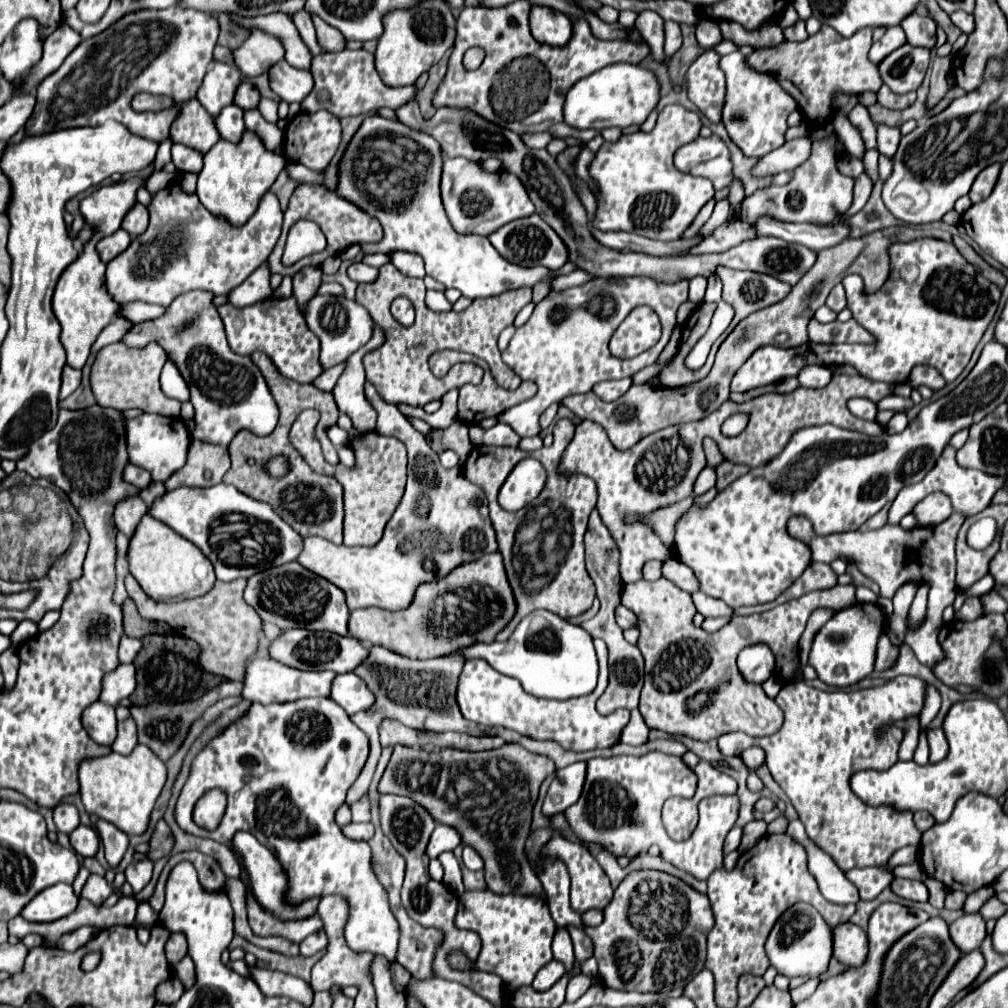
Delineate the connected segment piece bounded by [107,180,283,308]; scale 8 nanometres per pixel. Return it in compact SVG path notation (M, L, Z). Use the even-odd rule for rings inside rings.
M173 180L165 190L153 196L149 214L151 220L147 232L143 236L137 236L131 242L131 248L123 252L123 256L117 256L115 260L111 260L111 264L107 264L107 290L109 294L113 294L115 302L119 304L141 300L167 308L167 304L171 304L179 294L191 290L209 290L215 296L227 294L269 258L281 236L281 226L283 226L283 210L273 192L267 192L267 196L263 196L255 216L251 216L251 220L243 228L227 228L227 224L219 224L215 216L211 216L211 212L207 212L207 208L199 204L199 198L195 194L183 194L179 180ZM163 244L169 250L163 256L163 264L159 270L159 250L163 248Z

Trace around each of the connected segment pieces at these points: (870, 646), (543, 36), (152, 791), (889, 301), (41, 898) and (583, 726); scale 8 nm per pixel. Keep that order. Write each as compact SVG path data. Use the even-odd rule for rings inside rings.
M855 604L835 612L835 616L817 632L809 654L809 664L817 670L819 680L829 686L853 686L871 674L875 666L875 650L881 634L885 634L887 614L879 604Z
M533 6L531 10L531 34L537 42L549 46L569 44L573 38L573 20L557 10L545 6Z
M137 746L129 756L109 752L101 758L85 760L79 766L79 782L83 788L83 806L89 814L115 824L127 836L141 836L149 828L149 818L155 802L165 786L167 768L145 746Z
M937 238L893 244L891 274L879 292L865 294L861 278L845 278L845 284L847 308L853 312L853 318L877 338L875 346L855 346L857 342L825 344L811 340L799 348L761 346L733 376L731 392L747 392L759 386L777 384L785 378L799 376L799 372L811 364L851 364L859 368L865 378L887 384L905 384L915 366L927 364L937 368L947 382L953 382L969 364L971 354L991 324L1001 300L1001 290L993 282L983 278L953 244ZM903 264L915 266L915 278L905 278Z
M55 884L39 892L39 896L35 896L35 900L31 900L23 908L21 916L31 922L53 922L63 916L69 916L77 906L79 896L73 892L73 886Z
M595 640L595 650L599 654L599 684L597 688L583 696L583 698L569 698L569 700L547 700L547 698L535 698L523 690L519 680L505 676L491 668L487 660L467 660L459 684L457 684L457 704L461 714L477 724L483 726L503 726L509 730L515 730L519 734L525 734L535 740L553 740L561 744L565 750L573 752L585 752L585 750L597 750L597 748L609 748L615 746L621 738L623 728L629 722L629 710L617 710L615 714L601 716L595 710L597 698L605 692L609 682L609 650L603 640Z

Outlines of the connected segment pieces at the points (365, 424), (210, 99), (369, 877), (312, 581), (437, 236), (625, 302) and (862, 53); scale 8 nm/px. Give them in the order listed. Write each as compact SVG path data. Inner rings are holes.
M375 326L373 340L367 342L367 348L361 348L359 354L355 352L355 356L347 360L347 368L333 388L339 412L347 414L353 426L363 434L375 430L377 410L371 406L371 402L365 396L365 370L361 358L367 352L371 352L371 348L377 348L381 342L383 342L383 332L379 332L379 328Z
M213 62L199 92L197 100L205 106L211 118L217 118L225 106L231 106L235 92L241 84L241 72L225 62Z
M253 658L247 664L245 686L241 696L255 704L249 708L249 714L245 718L229 726L219 738L215 738L209 746L205 746L197 754L191 766L189 780L181 790L175 818L177 824L193 836L227 842L237 832L251 832L263 846L267 846L269 842L267 848L281 860L289 876L289 892L287 892L289 902L299 904L307 898L327 896L327 894L345 896L351 904L351 914L345 928L349 948L355 952L381 954L393 964L398 948L399 924L389 908L387 890L381 886L381 882L373 872L371 848L363 840L347 838L335 822L335 812L345 804L347 790L361 774L365 760L369 756L369 740L366 734L351 722L347 712L337 702L329 698L335 676L337 676L335 672L303 672L297 668L289 668L287 664L281 664L277 660ZM255 734L291 734L295 738L285 736L285 740L281 742L273 740L273 744L265 742L263 748L261 746L253 748ZM213 788L219 788L227 794L227 808L221 824L215 830L203 830L193 822L191 814L197 800Z
M289 562L279 568L267 568L267 572L259 572L247 580L245 592L247 604L255 606L263 622L271 622L283 630L305 628L305 630L327 630L341 636L347 636L349 622L349 606L345 600L345 592L303 568L299 562Z
M367 116L363 120L341 160L341 180L337 190L341 196L347 196L347 200L359 204L365 212L371 212L371 216L379 218L383 224L383 240L379 244L363 244L363 248L367 248L365 254L391 250L415 252L423 256L425 270L431 278L441 282L445 288L457 288L471 300L495 296L511 288L535 286L537 282L547 280L549 268L515 266L491 246L487 236L455 232L439 196L441 164L441 146L431 136L381 116ZM389 134L413 134L413 140ZM409 180L413 180L413 188L407 190L407 198L413 196L413 200L405 198L399 202L399 186Z
M611 276L595 278L591 284L569 288L563 292L549 292L533 310L527 324L517 328L509 348L503 352L503 360L513 368L523 380L533 380L539 386L535 398L527 400L503 412L497 420L507 422L519 436L539 434L539 416L553 402L563 400L569 394L589 392L601 380L629 378L637 370L657 362L659 354L667 346L677 322L677 310L689 296L689 280L681 278L677 282L657 282L649 276ZM631 306L651 306L662 326L661 340L631 360L621 360L611 356L607 344L617 324L631 312Z
M821 26L821 30L805 42L785 42L783 46L769 50L769 68L779 68L779 84L797 100L799 110L809 122L815 122L825 112L833 112L831 96L835 92L861 94L865 90L877 92L881 88L883 80L879 68L867 58L871 32L871 28L863 28L855 32L855 36L843 38L833 28Z

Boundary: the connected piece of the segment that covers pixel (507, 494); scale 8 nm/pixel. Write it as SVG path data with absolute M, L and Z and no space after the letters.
M528 458L519 462L507 476L505 484L501 486L501 492L499 492L501 508L509 512L521 510L535 496L539 496L546 478L546 471L538 460Z

